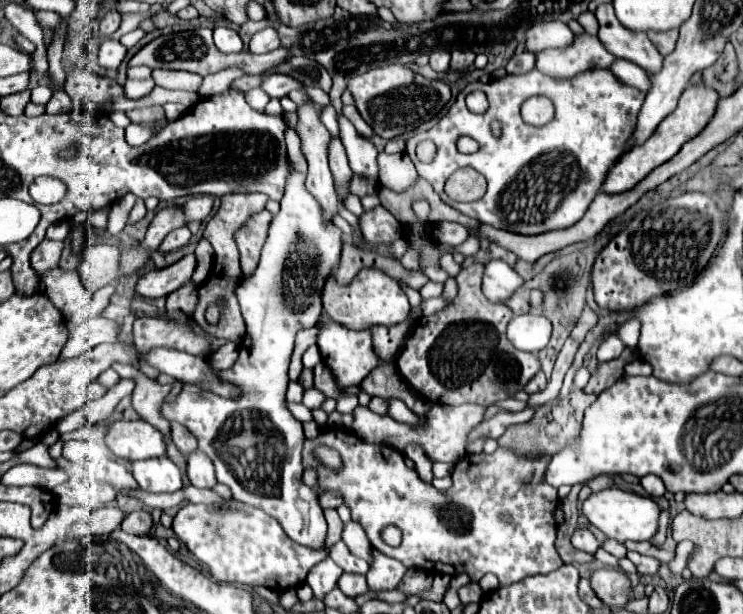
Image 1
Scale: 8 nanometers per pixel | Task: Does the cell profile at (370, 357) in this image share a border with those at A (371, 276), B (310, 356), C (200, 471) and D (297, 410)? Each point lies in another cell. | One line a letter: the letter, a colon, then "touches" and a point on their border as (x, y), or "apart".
A: touches (344, 324)
B: touches (319, 351)
C: apart
D: apart

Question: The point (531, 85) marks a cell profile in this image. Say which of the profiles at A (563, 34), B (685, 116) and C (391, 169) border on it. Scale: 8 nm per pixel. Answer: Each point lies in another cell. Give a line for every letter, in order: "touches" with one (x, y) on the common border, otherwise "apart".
A: apart
B: touches (610, 168)
C: touches (413, 163)

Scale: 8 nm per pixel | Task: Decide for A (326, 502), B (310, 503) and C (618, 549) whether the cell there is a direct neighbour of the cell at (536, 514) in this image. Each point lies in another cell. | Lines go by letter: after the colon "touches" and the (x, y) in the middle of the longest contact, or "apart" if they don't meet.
A: touches (336, 493)
B: touches (301, 455)
C: apart

